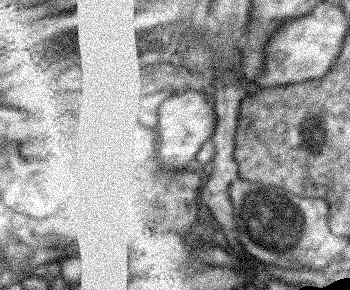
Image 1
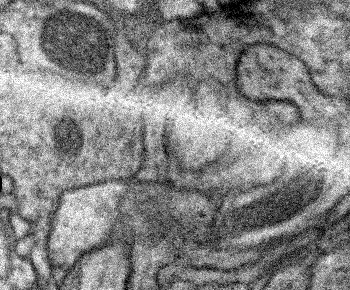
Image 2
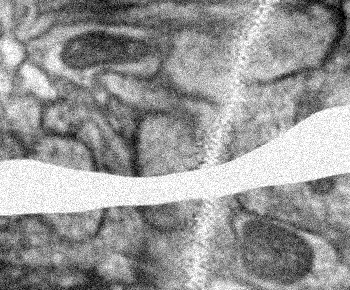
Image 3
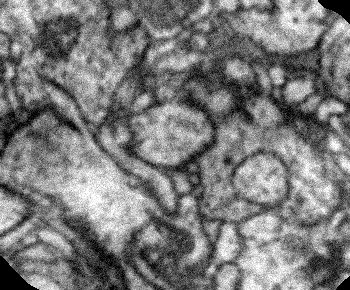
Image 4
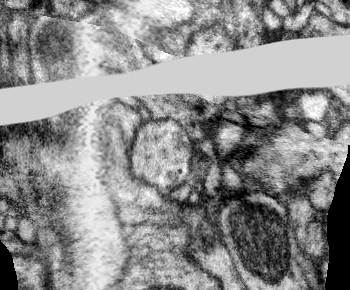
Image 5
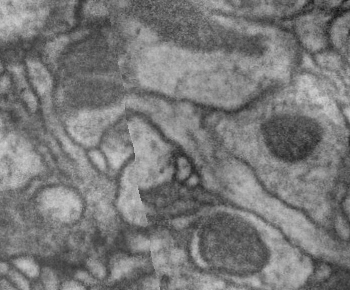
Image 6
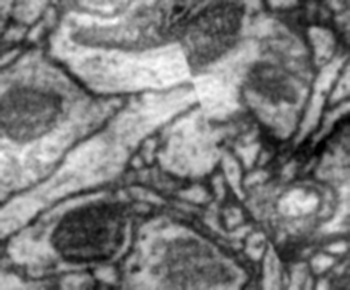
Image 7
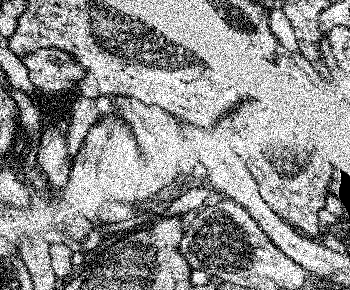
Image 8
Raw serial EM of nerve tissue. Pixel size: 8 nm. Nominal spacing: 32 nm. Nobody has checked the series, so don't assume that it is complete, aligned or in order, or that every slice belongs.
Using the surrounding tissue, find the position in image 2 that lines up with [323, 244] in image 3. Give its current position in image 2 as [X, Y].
[30, 54]

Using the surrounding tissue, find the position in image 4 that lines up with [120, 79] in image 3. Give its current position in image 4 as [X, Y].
[161, 199]

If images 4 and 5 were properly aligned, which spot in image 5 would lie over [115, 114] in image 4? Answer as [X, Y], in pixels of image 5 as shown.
[159, 213]

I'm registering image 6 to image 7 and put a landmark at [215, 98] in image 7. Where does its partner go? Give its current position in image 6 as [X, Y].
[151, 70]

